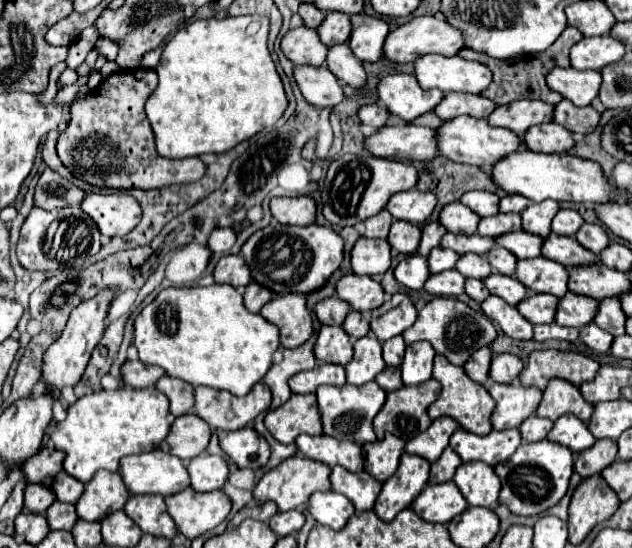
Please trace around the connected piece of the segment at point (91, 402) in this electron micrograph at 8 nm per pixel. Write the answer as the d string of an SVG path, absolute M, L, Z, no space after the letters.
M152 388L100 390L78 398L66 410L66 420L56 422L50 442L66 454L64 470L80 482L88 482L96 470L118 470L118 462L128 454L152 452L170 430L168 396Z

